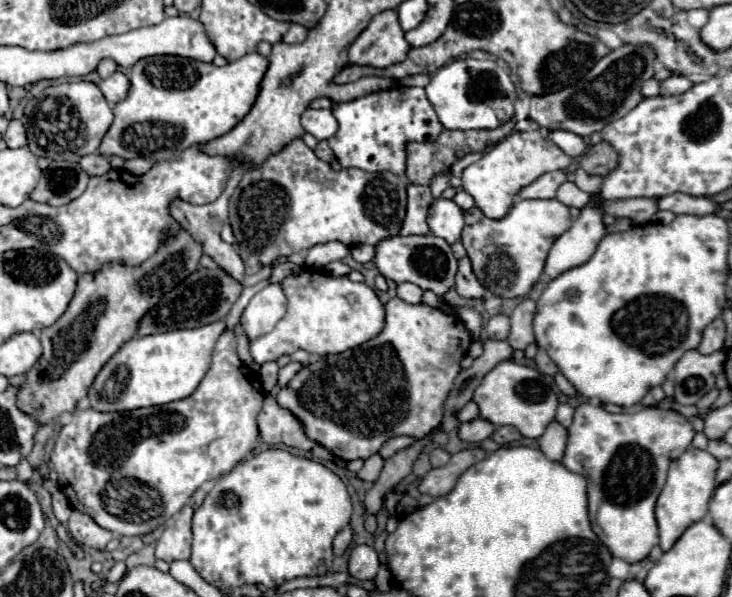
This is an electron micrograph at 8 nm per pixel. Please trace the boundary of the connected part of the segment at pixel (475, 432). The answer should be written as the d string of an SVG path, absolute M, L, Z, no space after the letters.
M478 417L474 421L462 423L458 429L458 437L466 443L480 443L480 441L488 439L492 435L492 431L494 431L494 425Z

